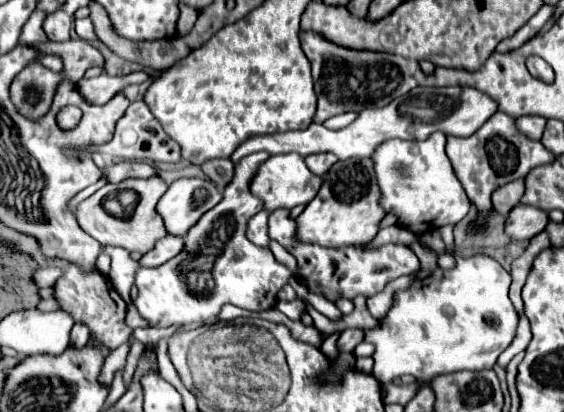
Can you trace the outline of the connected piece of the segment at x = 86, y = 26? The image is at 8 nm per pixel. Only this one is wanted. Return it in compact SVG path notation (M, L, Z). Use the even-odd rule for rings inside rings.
M88 17L75 20L75 31L83 40L97 39L93 24Z

